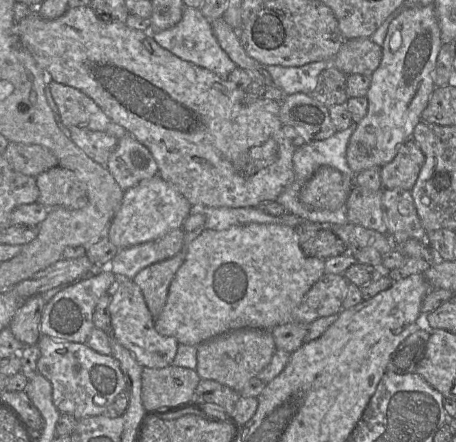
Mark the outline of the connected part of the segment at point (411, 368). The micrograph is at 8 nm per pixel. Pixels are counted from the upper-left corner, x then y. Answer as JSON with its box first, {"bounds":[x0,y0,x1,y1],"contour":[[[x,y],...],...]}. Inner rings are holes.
{"bounds":[387,328,435,374],"contour":[[[419,328],[417,331],[404,339],[391,354],[387,364],[387,370],[397,374],[416,373],[417,365],[424,356],[431,330],[435,329]]]}

